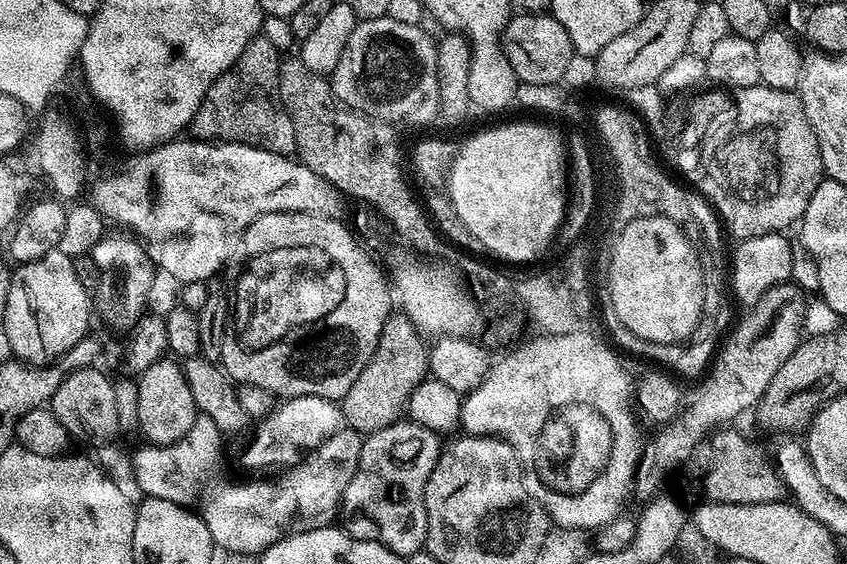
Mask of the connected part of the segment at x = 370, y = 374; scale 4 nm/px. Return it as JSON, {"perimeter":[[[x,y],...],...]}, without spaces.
{"perimeter":[[[393,314],[389,316],[386,326],[382,326],[382,338],[378,338],[378,346],[374,350],[374,354],[370,358],[370,362],[362,370],[362,374],[358,374],[358,378],[354,382],[354,386],[350,386],[350,390],[346,390],[342,401],[342,420],[349,428],[353,428],[356,432],[367,434],[377,432],[386,426],[396,423],[407,413],[408,403],[414,394],[414,390],[429,375],[428,371],[428,354],[429,345],[424,345],[425,337],[419,328],[407,314]]]}

